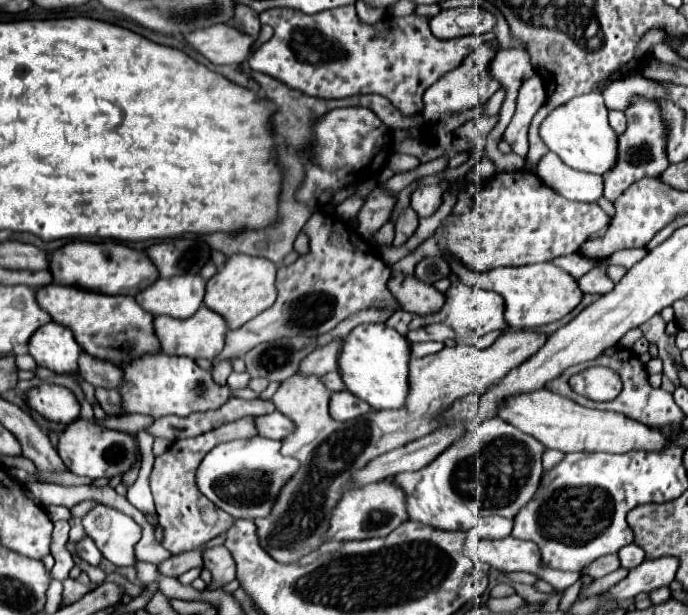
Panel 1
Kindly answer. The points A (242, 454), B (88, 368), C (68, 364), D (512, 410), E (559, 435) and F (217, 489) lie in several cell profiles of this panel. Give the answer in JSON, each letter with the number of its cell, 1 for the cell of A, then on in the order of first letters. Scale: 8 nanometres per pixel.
{"A":1,"B":2,"C":3,"D":4,"E":4,"F":1}

